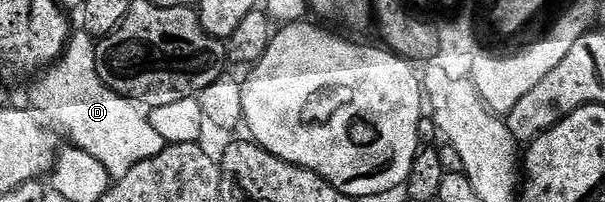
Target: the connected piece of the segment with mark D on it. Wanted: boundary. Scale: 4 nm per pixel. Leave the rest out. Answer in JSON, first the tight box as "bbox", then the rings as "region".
{"bbox":[29,30,168,180],"region":[[[85,30],[75,31],[70,38],[69,43],[66,45],[66,49],[63,52],[63,56],[54,65],[51,65],[41,76],[40,80],[36,81],[34,86],[30,90],[30,100],[29,103],[31,107],[39,114],[42,115],[53,127],[58,126],[69,138],[69,143],[78,149],[83,150],[91,154],[104,168],[109,172],[111,179],[119,180],[124,175],[128,174],[128,171],[132,170],[134,166],[138,166],[140,162],[147,161],[148,158],[156,157],[157,154],[163,152],[163,150],[168,146],[164,138],[160,136],[158,131],[152,127],[151,122],[149,122],[147,115],[143,112],[143,109],[130,100],[129,97],[124,97],[116,91],[112,91],[110,87],[100,78],[99,71],[96,69],[96,50],[97,43],[95,37],[90,35],[89,32]]]}

